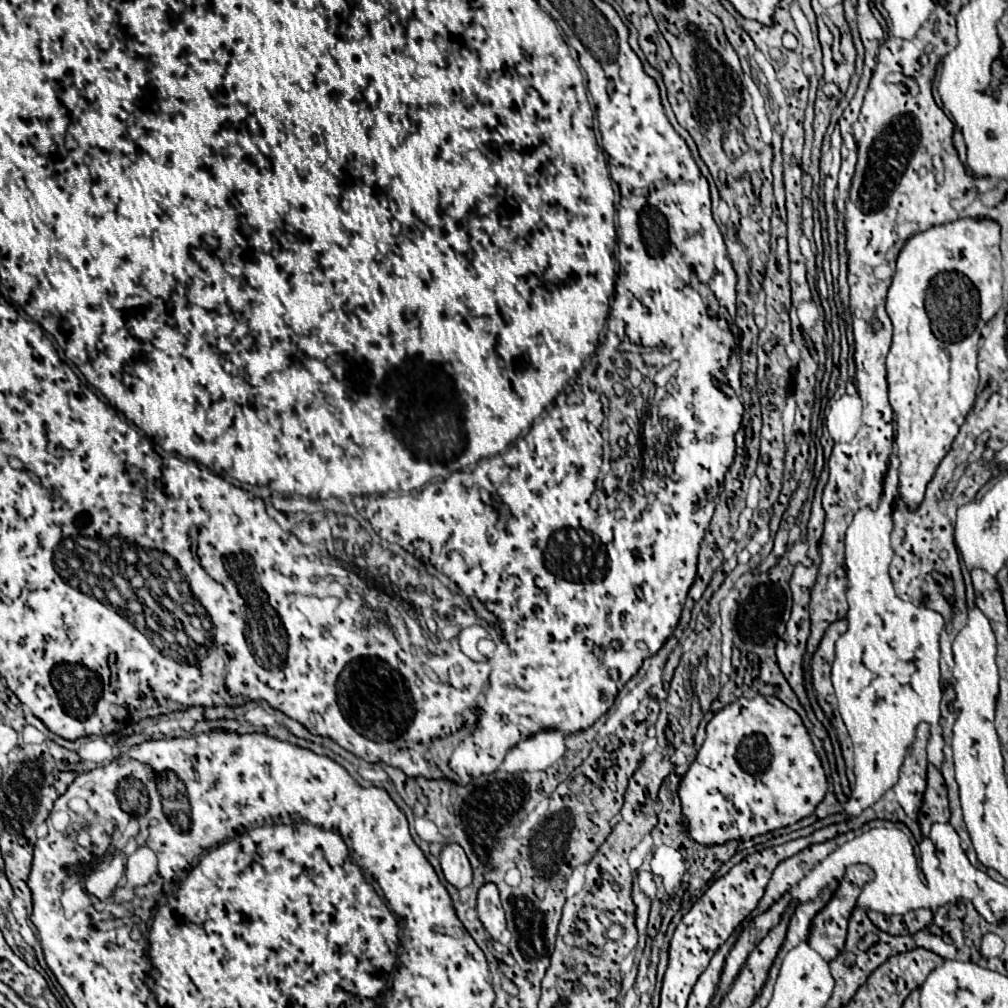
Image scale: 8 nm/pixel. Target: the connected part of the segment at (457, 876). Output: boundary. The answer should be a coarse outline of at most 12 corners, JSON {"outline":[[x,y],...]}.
{"outline":[[458,844],[444,846],[440,866],[458,890],[472,884],[472,868]]}

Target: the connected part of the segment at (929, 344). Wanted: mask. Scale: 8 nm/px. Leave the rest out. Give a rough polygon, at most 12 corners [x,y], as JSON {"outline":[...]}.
{"outline":[[1000,226],[902,246],[886,312],[898,494],[922,498],[974,406],[1002,306]]}

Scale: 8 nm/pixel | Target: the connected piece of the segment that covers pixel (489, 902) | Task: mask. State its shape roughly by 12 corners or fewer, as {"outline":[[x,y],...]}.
{"outline":[[498,888],[478,892],[478,918],[492,940],[506,928]]}

